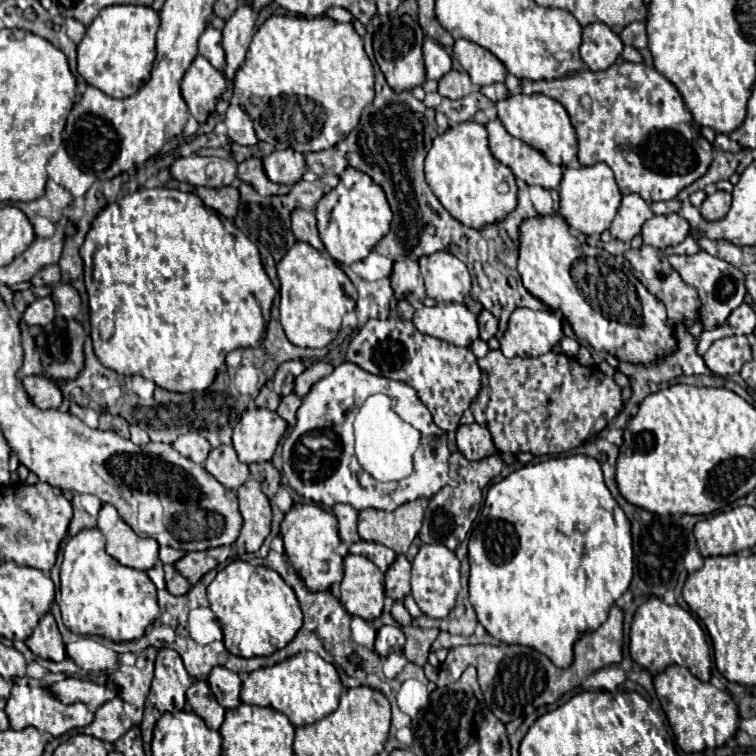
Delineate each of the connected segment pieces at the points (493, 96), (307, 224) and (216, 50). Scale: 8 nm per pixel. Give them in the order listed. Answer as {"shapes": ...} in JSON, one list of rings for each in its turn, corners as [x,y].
{"shapes":[[[[489,84],[487,88],[481,88],[481,92],[483,92],[489,100],[493,100],[493,102],[503,100],[503,98],[509,96],[509,94],[503,94],[503,84]]],[[[303,208],[291,210],[291,230],[293,230],[297,240],[303,240],[303,242],[311,244],[319,252],[325,250],[323,242],[319,238],[319,232],[317,232],[317,220],[315,220],[313,212],[307,212]]],[[[207,26],[199,38],[199,54],[205,56],[217,70],[225,68],[225,54],[221,48],[221,30]]]]}

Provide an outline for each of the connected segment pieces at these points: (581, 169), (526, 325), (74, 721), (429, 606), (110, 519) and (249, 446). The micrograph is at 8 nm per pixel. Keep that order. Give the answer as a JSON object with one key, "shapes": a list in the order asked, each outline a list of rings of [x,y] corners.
{"shapes":[[[[593,164],[593,166],[567,166],[561,180],[561,206],[559,214],[567,220],[567,224],[583,234],[601,234],[609,228],[623,194],[615,184],[615,176],[607,164]]],[[[517,308],[509,318],[509,328],[501,336],[501,352],[507,358],[543,356],[563,338],[563,320],[551,310],[535,312]]],[[[13,686],[11,690],[11,696],[7,700],[7,706],[5,706],[5,712],[9,716],[9,722],[11,722],[11,728],[13,730],[23,730],[27,726],[35,726],[37,730],[41,732],[49,732],[53,737],[59,737],[73,728],[83,728],[87,724],[91,724],[91,720],[95,718],[95,714],[81,702],[75,702],[75,704],[63,704],[57,696],[53,696],[49,692],[49,688],[39,688],[39,686]]],[[[423,544],[421,546],[419,554],[413,560],[411,594],[423,614],[427,614],[429,618],[445,618],[451,612],[457,600],[457,594],[461,590],[459,568],[461,564],[455,552],[451,552],[449,548],[443,548],[443,544]]],[[[103,504],[97,528],[107,538],[107,554],[111,554],[123,566],[151,570],[155,564],[159,564],[157,540],[137,536],[111,504]]],[[[251,406],[233,430],[233,448],[245,464],[267,462],[273,458],[285,432],[287,422],[277,412]]]]}

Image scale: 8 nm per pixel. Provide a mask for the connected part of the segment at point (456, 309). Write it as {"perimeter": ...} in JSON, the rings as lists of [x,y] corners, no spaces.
{"perimeter":[[[465,304],[421,306],[415,310],[413,324],[419,332],[455,346],[469,346],[475,338],[479,338],[477,314],[473,314]]]}

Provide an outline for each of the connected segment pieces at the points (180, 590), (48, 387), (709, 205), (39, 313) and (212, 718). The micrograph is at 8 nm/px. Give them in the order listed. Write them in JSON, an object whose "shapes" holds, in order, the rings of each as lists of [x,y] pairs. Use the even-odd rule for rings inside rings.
{"shapes":[[[[165,564],[165,582],[167,582],[167,590],[173,594],[173,596],[181,596],[181,594],[187,594],[191,590],[191,584],[179,574],[179,570],[173,566],[173,564]]],[[[25,376],[23,378],[23,386],[27,390],[27,394],[31,396],[31,400],[39,406],[39,408],[59,408],[63,402],[63,392],[59,390],[59,386],[43,376]]],[[[715,192],[713,196],[707,196],[705,202],[701,204],[701,216],[709,222],[715,222],[715,220],[721,220],[725,218],[725,214],[729,212],[731,208],[731,194],[727,192]]],[[[51,296],[47,298],[37,298],[25,312],[23,312],[23,320],[27,326],[45,326],[55,318],[55,304],[51,300]]],[[[197,680],[187,690],[187,702],[191,704],[193,712],[205,720],[205,724],[211,730],[219,730],[219,726],[223,724],[223,718],[225,718],[225,710],[215,700],[215,696],[213,696],[213,692],[205,680]]]]}

